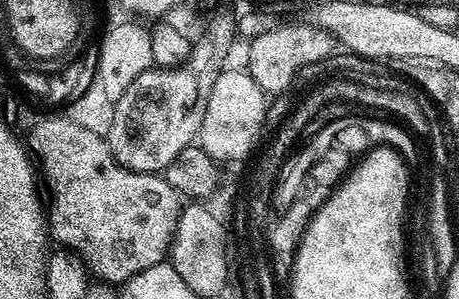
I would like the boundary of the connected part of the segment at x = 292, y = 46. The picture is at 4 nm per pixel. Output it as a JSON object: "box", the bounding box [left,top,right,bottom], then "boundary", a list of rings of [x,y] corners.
{"box":[246,22,337,94],"boundary":[[[284,22],[279,28],[252,37],[249,46],[249,60],[246,71],[250,73],[259,86],[267,94],[283,92],[291,84],[298,68],[306,64],[315,64],[326,61],[327,57],[336,51],[337,41],[325,29],[317,28],[314,24],[300,22]]]}

